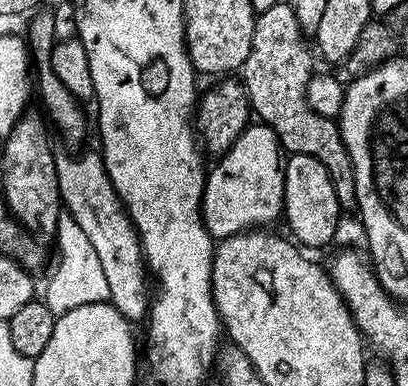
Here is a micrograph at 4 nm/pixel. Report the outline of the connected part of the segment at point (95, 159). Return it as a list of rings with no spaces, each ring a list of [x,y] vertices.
[[[97,151],[85,153],[82,157],[58,156],[57,178],[64,208],[74,216],[99,255],[110,288],[109,301],[128,321],[137,323],[140,317],[142,320],[148,314],[151,304],[151,289],[145,286],[147,266],[141,254],[141,240],[107,175],[105,160]]]

